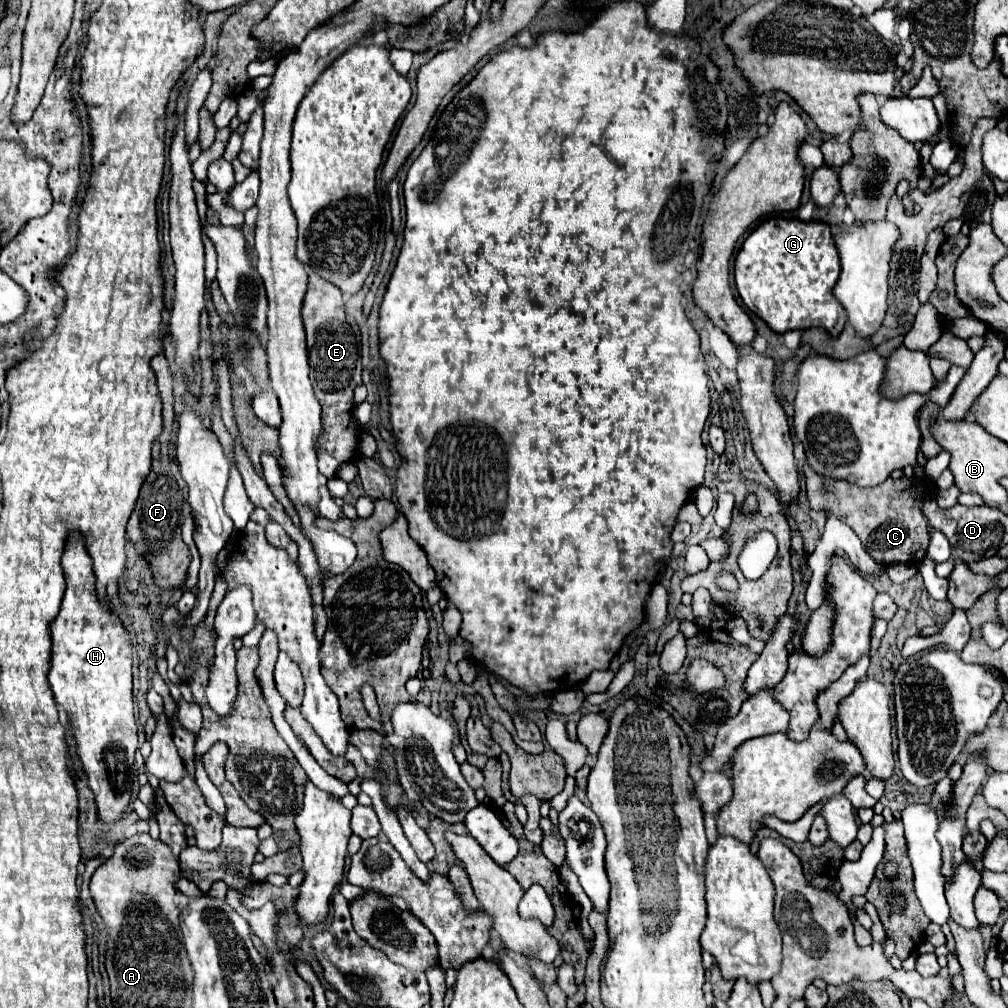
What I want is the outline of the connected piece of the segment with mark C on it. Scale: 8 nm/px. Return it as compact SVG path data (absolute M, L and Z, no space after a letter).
M808 464L804 466L806 474L806 488L808 488L808 502L812 510L824 510L834 514L840 522L850 526L856 536L862 540L866 552L880 562L882 566L890 566L894 562L902 562L908 566L918 566L930 542L928 522L922 514L922 504L926 498L934 498L936 486L928 478L920 480L916 476L892 480L888 478L876 488L860 488L848 480L832 480L818 472L814 472Z

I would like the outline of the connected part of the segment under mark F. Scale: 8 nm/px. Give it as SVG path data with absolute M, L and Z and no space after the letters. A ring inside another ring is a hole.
M158 354L152 358L152 368L156 372L160 396L164 402L164 410L162 410L164 432L158 438L160 452L152 460L152 472L144 480L140 496L132 510L132 516L128 520L126 536L134 544L136 552L148 562L152 576L154 576L154 584L160 590L174 590L174 588L182 588L184 578L186 578L186 568L192 560L186 544L182 542L182 536L180 536L182 524L184 524L186 516L190 516L188 486L184 484L178 466L168 458L168 440L170 440L170 434L174 432L174 412L172 412L174 400L172 400L172 378L170 378L170 370L168 370L168 362L166 362L164 354Z

